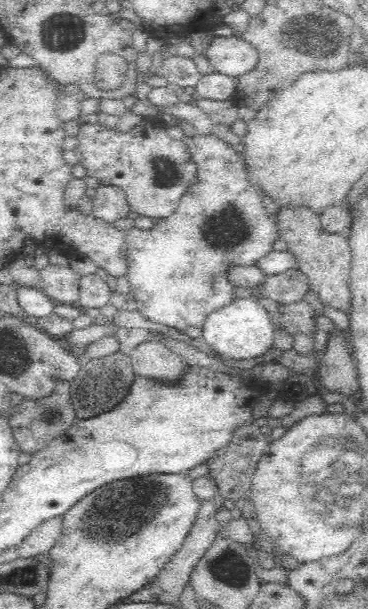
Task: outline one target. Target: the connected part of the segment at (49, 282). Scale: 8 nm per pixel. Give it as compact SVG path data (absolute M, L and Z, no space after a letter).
M48 264L39 277L38 289L53 302L71 304L78 299L79 275L69 266Z

